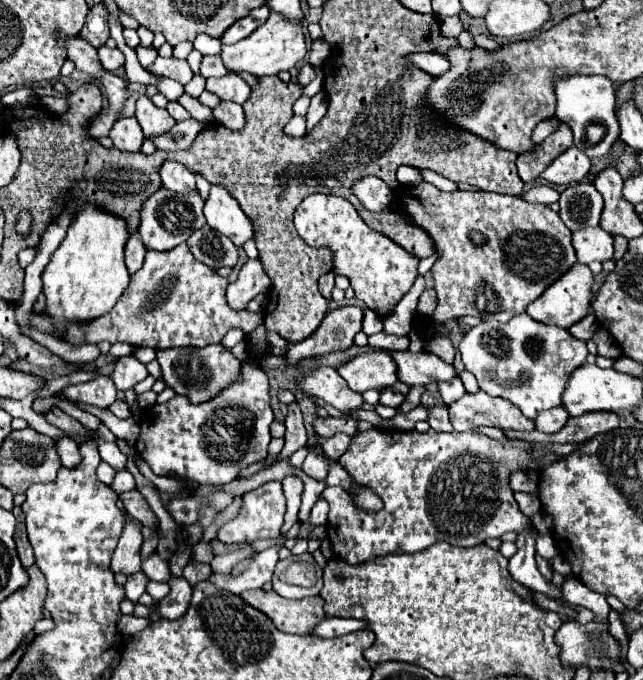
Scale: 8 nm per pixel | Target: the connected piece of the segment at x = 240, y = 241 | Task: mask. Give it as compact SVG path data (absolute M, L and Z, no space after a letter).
M211 186L209 200L205 202L205 218L211 228L231 238L235 246L243 246L253 238L251 220L245 216L237 200L221 186Z

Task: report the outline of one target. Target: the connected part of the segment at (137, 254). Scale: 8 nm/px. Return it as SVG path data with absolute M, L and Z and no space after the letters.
M133 234L127 244L125 244L125 266L129 270L129 274L135 274L141 264L145 260L145 250L143 250L143 244L139 242L139 236Z

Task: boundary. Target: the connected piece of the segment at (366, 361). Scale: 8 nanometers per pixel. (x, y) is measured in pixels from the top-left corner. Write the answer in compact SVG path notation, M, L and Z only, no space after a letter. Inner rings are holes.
M383 350L357 354L349 362L337 366L337 372L343 374L343 380L349 384L349 388L359 394L371 388L383 390L397 382L395 362L391 362L389 352Z

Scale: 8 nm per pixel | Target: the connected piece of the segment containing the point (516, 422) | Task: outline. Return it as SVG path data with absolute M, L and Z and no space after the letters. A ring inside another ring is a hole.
M479 390L477 394L465 394L449 406L449 420L457 432L467 432L477 426L493 426L499 430L535 430L535 422L525 418L517 406L503 398L491 398Z

